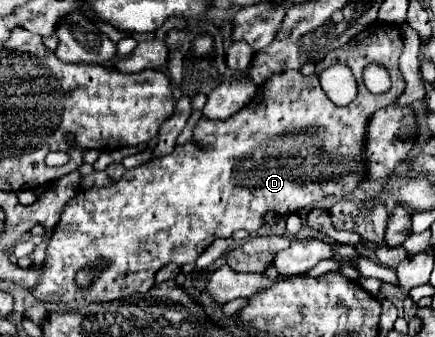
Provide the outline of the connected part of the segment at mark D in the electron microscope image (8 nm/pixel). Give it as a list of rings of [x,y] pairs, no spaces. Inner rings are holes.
[[[385,24],[385,28],[365,28],[359,32],[359,36],[355,36],[355,40],[351,40],[351,44],[335,50],[335,58],[323,60],[321,68],[317,68],[313,74],[303,76],[299,70],[275,74],[271,80],[267,80],[267,84],[263,84],[263,88],[257,88],[257,94],[245,108],[227,120],[211,120],[201,116],[193,130],[195,140],[177,144],[171,154],[139,164],[137,168],[127,170],[119,180],[111,180],[107,172],[91,172],[81,176],[77,196],[67,202],[67,208],[63,208],[63,216],[53,230],[45,254],[43,274],[33,290],[33,296],[45,304],[85,308],[89,304],[111,302],[123,296],[129,298],[133,294],[145,294],[155,284],[155,274],[161,266],[191,264],[213,240],[231,238],[231,234],[241,228],[249,234],[255,234],[261,228],[261,218],[267,210],[287,216],[329,196],[347,198],[367,180],[363,144],[371,114],[393,104],[405,90],[405,80],[401,84],[401,72],[397,66],[401,52],[401,28],[391,28],[389,24]],[[333,62],[345,62],[353,70],[359,86],[357,98],[347,106],[335,106],[319,86],[319,72]],[[369,62],[381,62],[389,70],[393,82],[389,92],[375,96],[365,88],[363,68]],[[197,142],[213,144],[215,148],[205,152],[197,148]],[[99,260],[107,260],[111,266],[105,268],[89,288],[79,288],[75,284],[75,274],[81,270],[81,266],[91,266]]]

